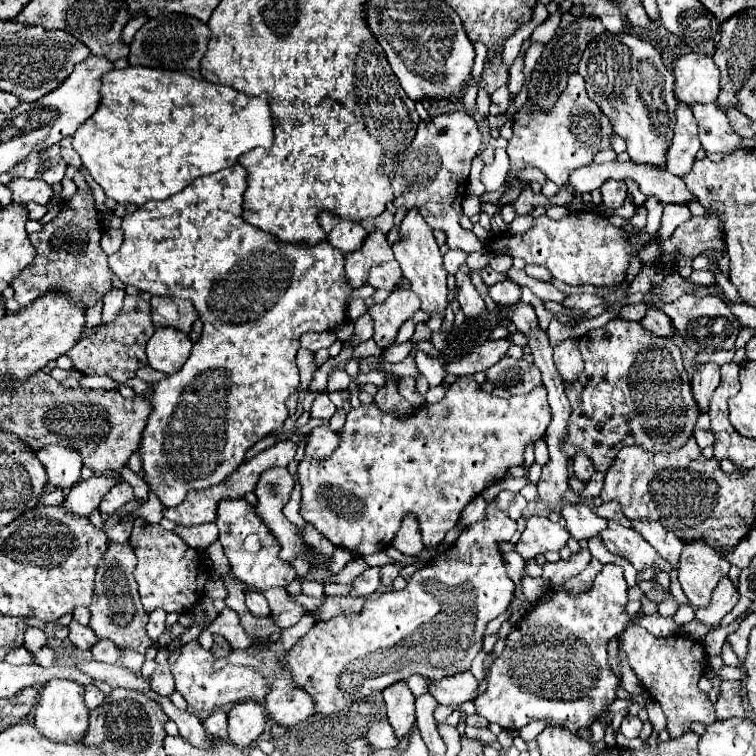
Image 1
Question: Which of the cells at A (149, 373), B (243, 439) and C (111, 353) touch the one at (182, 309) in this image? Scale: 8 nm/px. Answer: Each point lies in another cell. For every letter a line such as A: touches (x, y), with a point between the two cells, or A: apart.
A: apart
B: touches (180, 297)
C: touches (151, 314)

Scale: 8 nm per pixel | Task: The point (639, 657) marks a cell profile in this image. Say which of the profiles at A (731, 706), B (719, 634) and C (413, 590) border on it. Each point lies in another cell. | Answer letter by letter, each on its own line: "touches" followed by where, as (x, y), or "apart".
A: touches (714, 712)
B: touches (704, 649)
C: apart

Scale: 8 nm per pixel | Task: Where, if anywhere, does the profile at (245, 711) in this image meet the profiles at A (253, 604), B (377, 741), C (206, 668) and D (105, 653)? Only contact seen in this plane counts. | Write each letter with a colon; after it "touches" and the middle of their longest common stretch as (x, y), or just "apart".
A: apart
B: apart
C: touches (249, 699)
D: apart

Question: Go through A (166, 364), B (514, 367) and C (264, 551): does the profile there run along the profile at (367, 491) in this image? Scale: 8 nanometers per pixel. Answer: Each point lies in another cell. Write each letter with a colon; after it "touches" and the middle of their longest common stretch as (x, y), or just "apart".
A: apart
B: touches (529, 392)
C: apart

